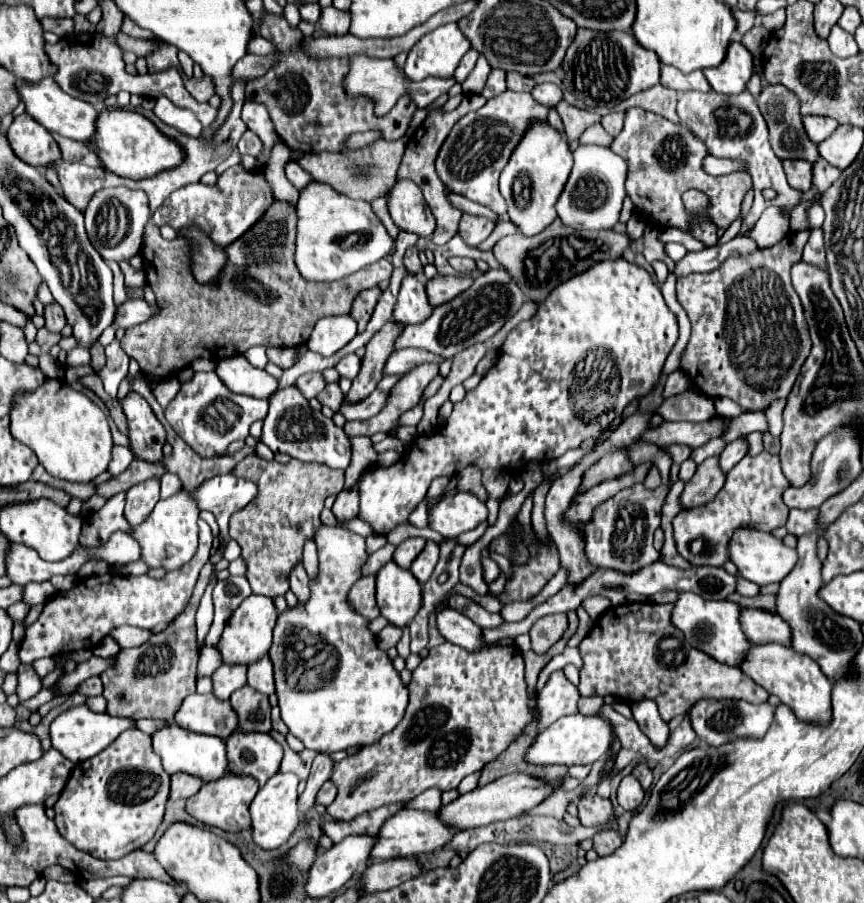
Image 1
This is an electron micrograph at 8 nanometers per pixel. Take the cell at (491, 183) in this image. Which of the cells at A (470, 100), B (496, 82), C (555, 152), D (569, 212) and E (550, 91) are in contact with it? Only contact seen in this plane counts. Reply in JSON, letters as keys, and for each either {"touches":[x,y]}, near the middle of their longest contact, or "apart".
{"A":{"touches":[444,142]},"B":{"touches":[496,95]},"C":{"touches":[510,158]},"D":"apart","E":{"touches":[538,102]}}

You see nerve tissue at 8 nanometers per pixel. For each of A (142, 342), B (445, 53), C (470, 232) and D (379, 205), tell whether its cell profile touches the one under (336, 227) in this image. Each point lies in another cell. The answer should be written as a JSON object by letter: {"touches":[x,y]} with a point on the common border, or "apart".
{"A":{"touches":[321,281]},"B":"apart","C":"apart","D":{"touches":[381,223]}}

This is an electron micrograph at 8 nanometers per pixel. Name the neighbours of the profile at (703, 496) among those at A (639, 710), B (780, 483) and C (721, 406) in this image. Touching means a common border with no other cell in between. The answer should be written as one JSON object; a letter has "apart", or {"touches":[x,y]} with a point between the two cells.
{"A":"apart","B":{"touches":[711,499]},"C":"apart"}

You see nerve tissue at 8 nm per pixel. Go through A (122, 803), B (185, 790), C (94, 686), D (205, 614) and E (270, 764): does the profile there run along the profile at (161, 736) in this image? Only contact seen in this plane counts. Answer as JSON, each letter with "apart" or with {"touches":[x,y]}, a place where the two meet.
{"A":{"touches":[158,756]},"B":{"touches":[189,773]},"C":"apart","D":"apart","E":{"touches":[226,754]}}

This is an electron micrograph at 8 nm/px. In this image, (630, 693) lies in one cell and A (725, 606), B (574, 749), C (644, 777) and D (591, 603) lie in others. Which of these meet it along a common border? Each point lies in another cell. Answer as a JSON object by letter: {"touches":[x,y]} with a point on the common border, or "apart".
{"A":{"touches":[695,647]},"B":"apart","C":"apart","D":{"touches":[602,613]}}

